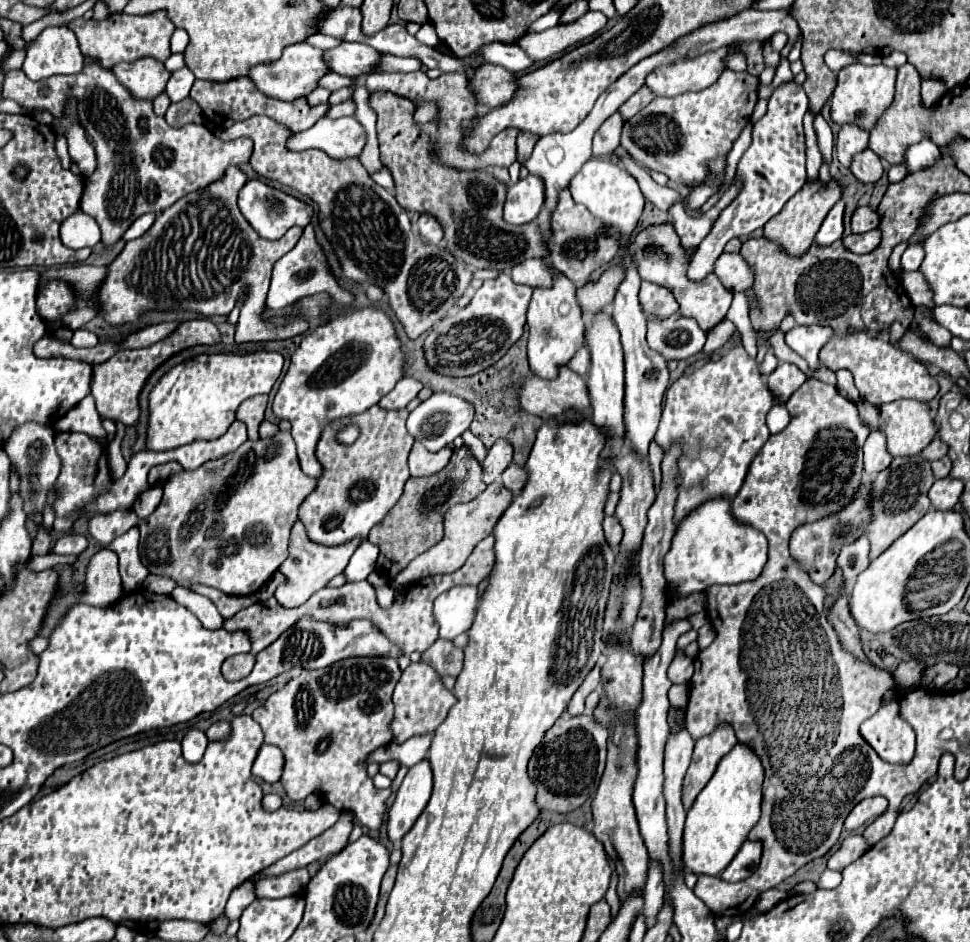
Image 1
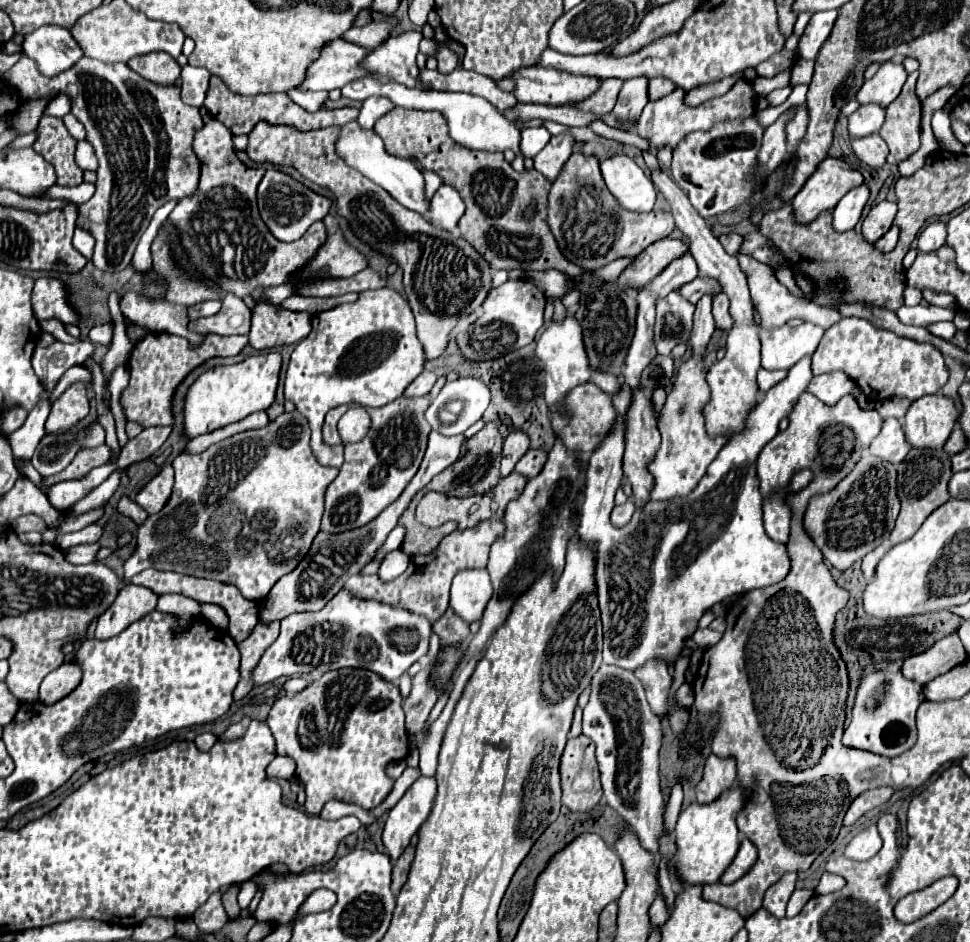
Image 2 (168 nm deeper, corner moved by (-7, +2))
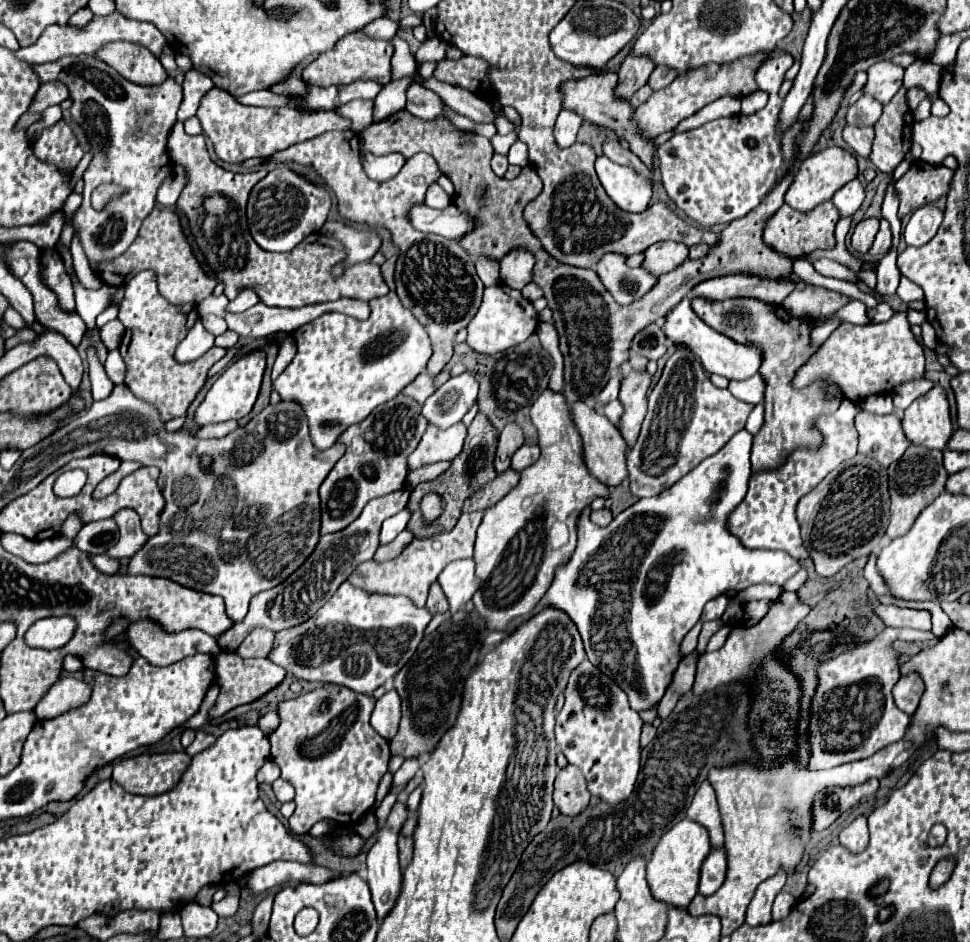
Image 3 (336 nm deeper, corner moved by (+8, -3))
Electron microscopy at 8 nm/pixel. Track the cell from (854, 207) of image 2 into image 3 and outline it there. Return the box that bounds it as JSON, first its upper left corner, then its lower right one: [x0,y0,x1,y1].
[833,179,865,217]

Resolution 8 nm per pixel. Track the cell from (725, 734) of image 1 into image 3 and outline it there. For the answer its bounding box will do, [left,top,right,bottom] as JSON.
[687,781,723,847]

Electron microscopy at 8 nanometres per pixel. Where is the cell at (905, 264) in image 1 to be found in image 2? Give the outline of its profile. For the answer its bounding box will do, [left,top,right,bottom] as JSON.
[918,220,946,252]

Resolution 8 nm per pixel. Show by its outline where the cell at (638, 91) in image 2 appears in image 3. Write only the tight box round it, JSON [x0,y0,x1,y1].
[615,57,655,101]

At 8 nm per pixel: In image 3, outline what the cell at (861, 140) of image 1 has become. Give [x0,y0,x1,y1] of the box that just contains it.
[847,97,881,127]

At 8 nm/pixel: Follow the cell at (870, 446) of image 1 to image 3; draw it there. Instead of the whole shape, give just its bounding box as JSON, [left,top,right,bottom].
[855,411,909,467]

